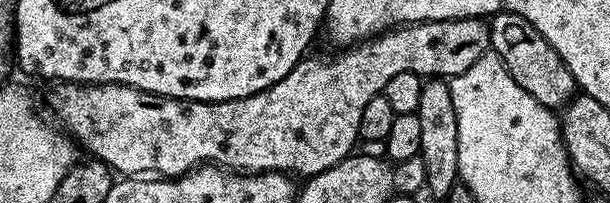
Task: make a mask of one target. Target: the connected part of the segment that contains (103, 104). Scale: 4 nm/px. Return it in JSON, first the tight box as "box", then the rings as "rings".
{"box":[48,17,492,179],"rings":[[[478,17],[402,25],[345,48],[337,52],[340,53],[337,57],[305,56],[278,83],[233,101],[182,101],[179,97],[159,97],[129,85],[82,85],[62,81],[53,84],[48,105],[61,121],[63,132],[73,138],[83,152],[84,149],[88,152],[85,154],[104,162],[120,175],[148,174],[167,179],[181,177],[198,165],[211,163],[237,173],[301,173],[301,178],[307,179],[332,169],[357,148],[362,110],[370,99],[383,94],[386,83],[390,83],[394,75],[417,73],[421,79],[451,79],[462,75],[470,63],[489,52],[492,40],[488,27],[489,22]]]}

